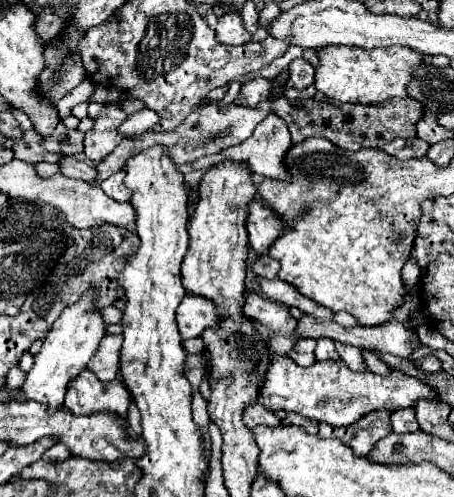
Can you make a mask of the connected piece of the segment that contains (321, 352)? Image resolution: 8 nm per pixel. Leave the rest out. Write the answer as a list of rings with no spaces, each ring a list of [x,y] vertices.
[[[319,337],[317,339],[317,349],[315,349],[315,357],[319,361],[337,361],[339,353],[335,351],[335,341],[329,337]]]

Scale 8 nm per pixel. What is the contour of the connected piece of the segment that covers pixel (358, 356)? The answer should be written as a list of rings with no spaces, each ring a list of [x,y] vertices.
[[[337,343],[337,351],[341,353],[341,359],[347,361],[349,369],[353,369],[353,371],[367,371],[361,349],[355,349],[355,347],[351,347],[351,345],[341,345],[341,343]]]

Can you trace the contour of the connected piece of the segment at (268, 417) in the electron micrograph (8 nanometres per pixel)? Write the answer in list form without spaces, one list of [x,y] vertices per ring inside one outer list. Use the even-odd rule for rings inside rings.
[[[251,403],[251,405],[247,405],[247,409],[243,411],[243,423],[245,423],[249,429],[253,429],[253,427],[257,427],[257,425],[271,425],[271,427],[275,427],[275,425],[279,425],[281,421],[279,421],[269,409],[265,409],[261,403]]]

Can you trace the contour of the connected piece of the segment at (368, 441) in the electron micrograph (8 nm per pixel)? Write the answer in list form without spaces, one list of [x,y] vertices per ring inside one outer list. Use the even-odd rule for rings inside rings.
[[[379,409],[379,413],[367,413],[367,417],[361,417],[355,425],[347,427],[319,425],[319,437],[347,443],[357,457],[365,457],[377,445],[377,441],[387,437],[391,431],[391,413],[387,413],[387,409]]]

